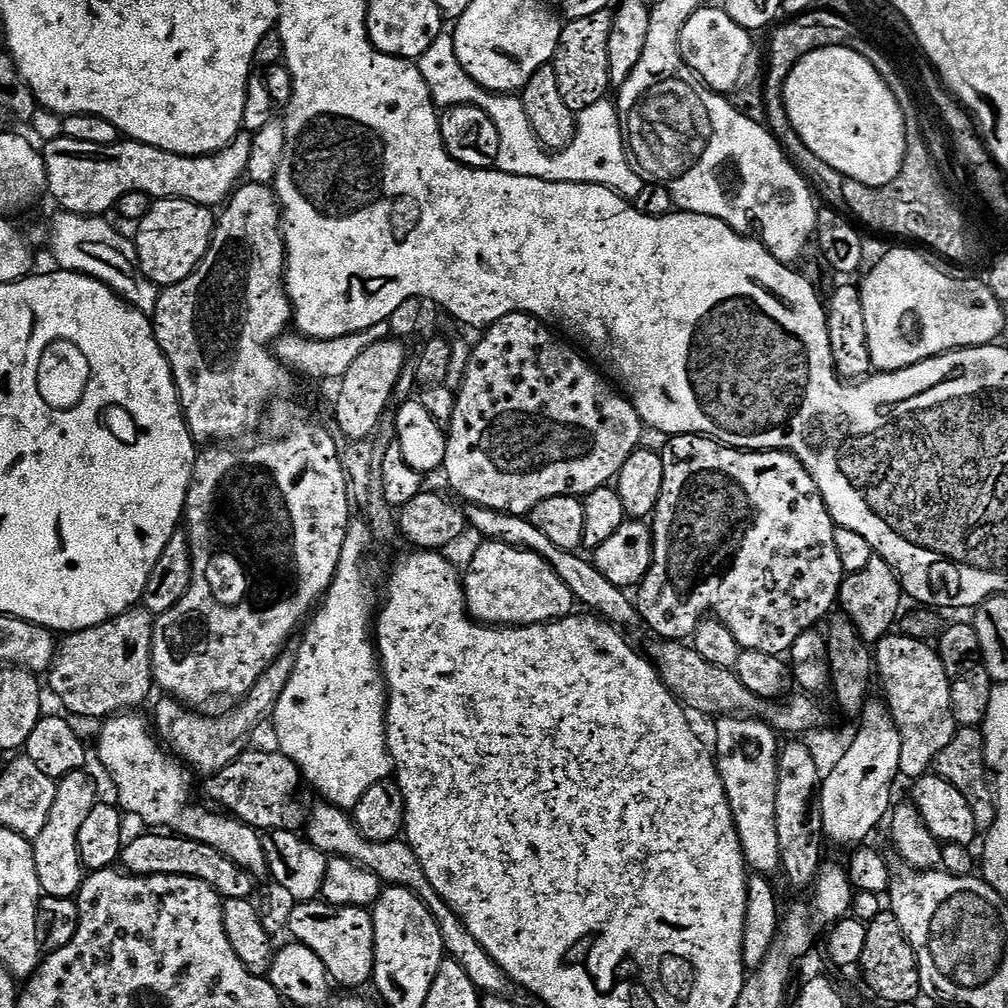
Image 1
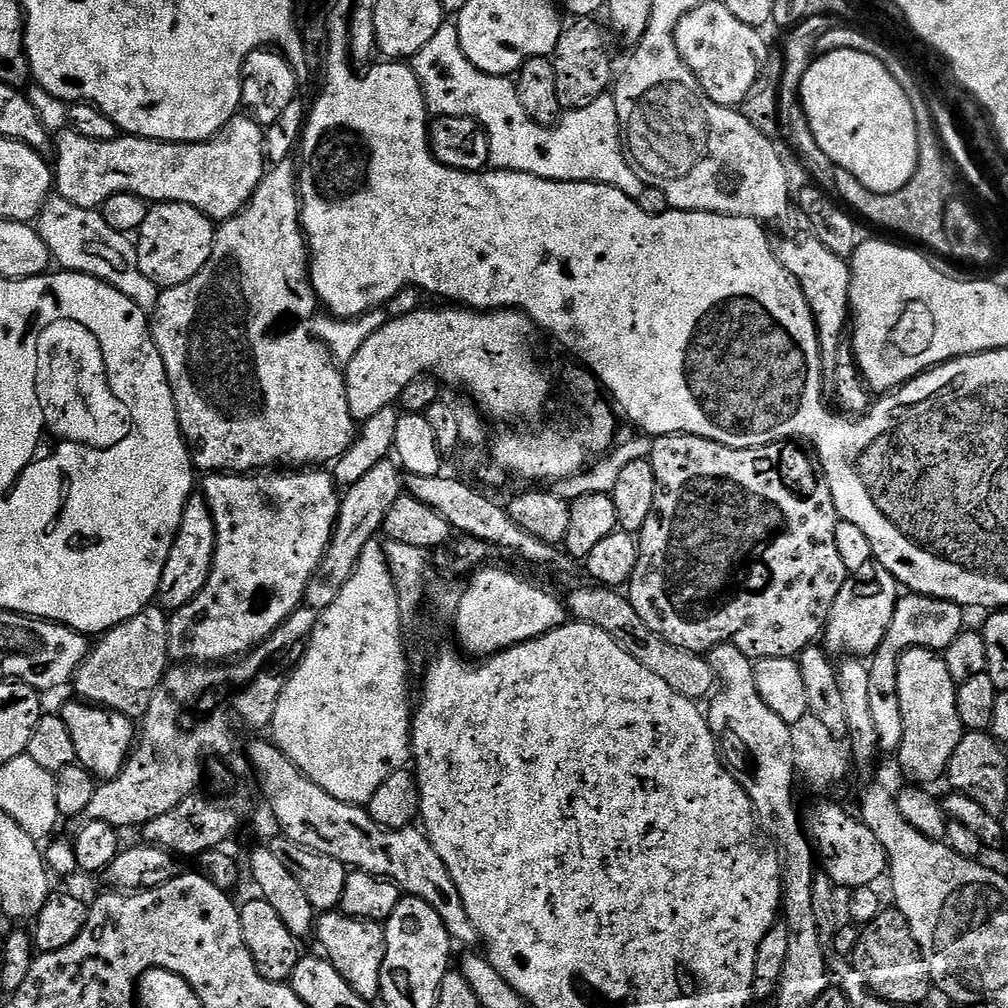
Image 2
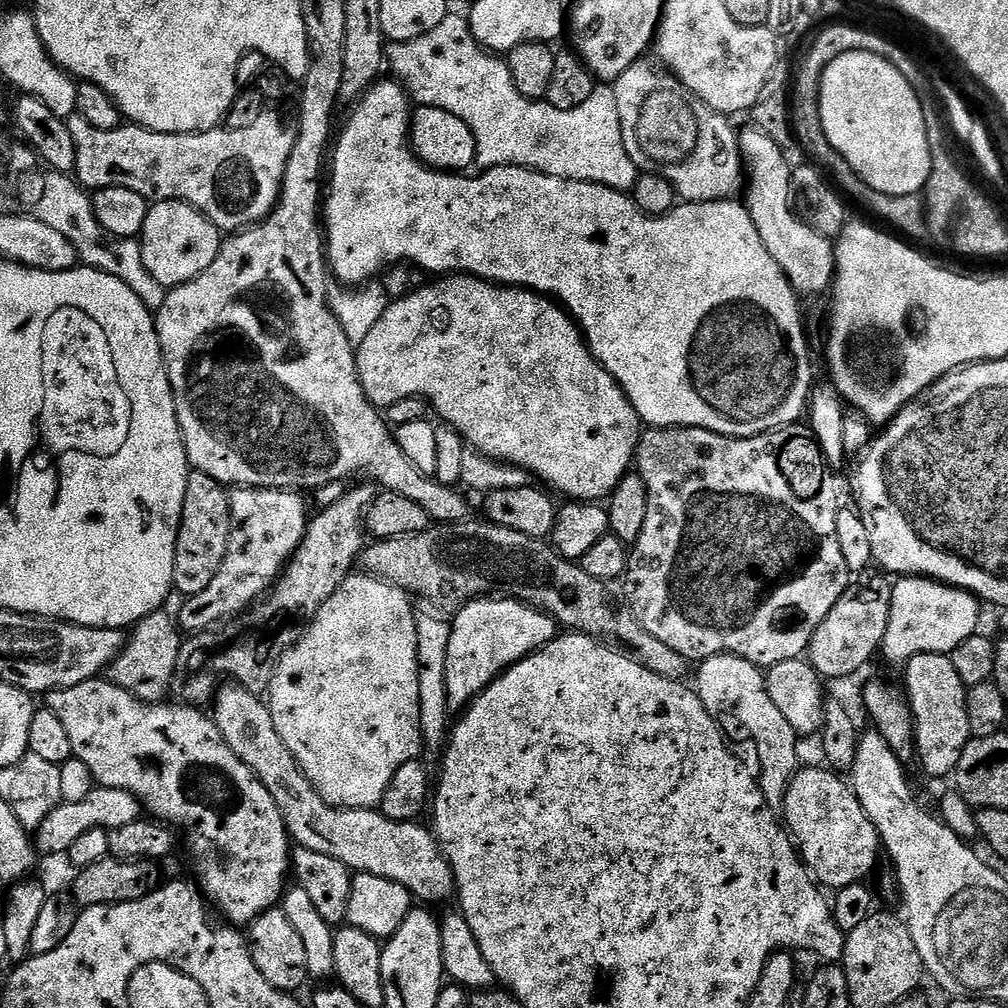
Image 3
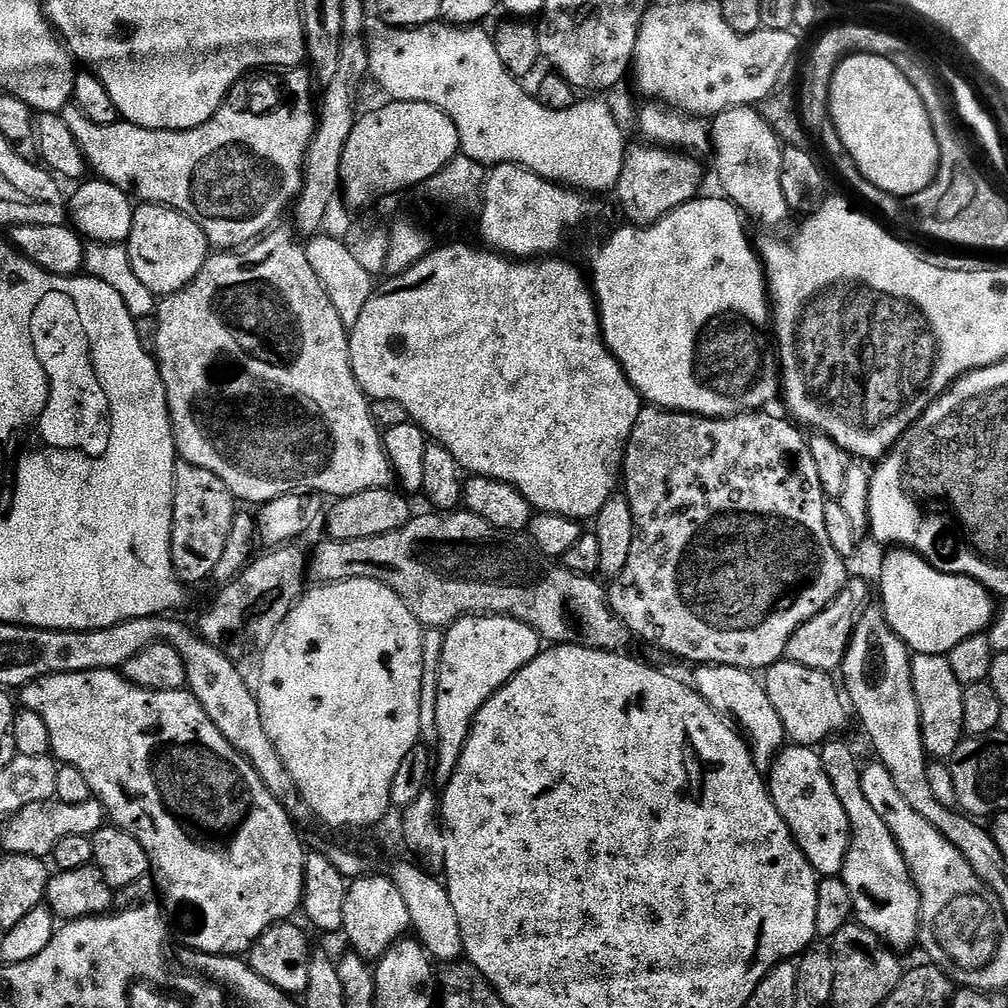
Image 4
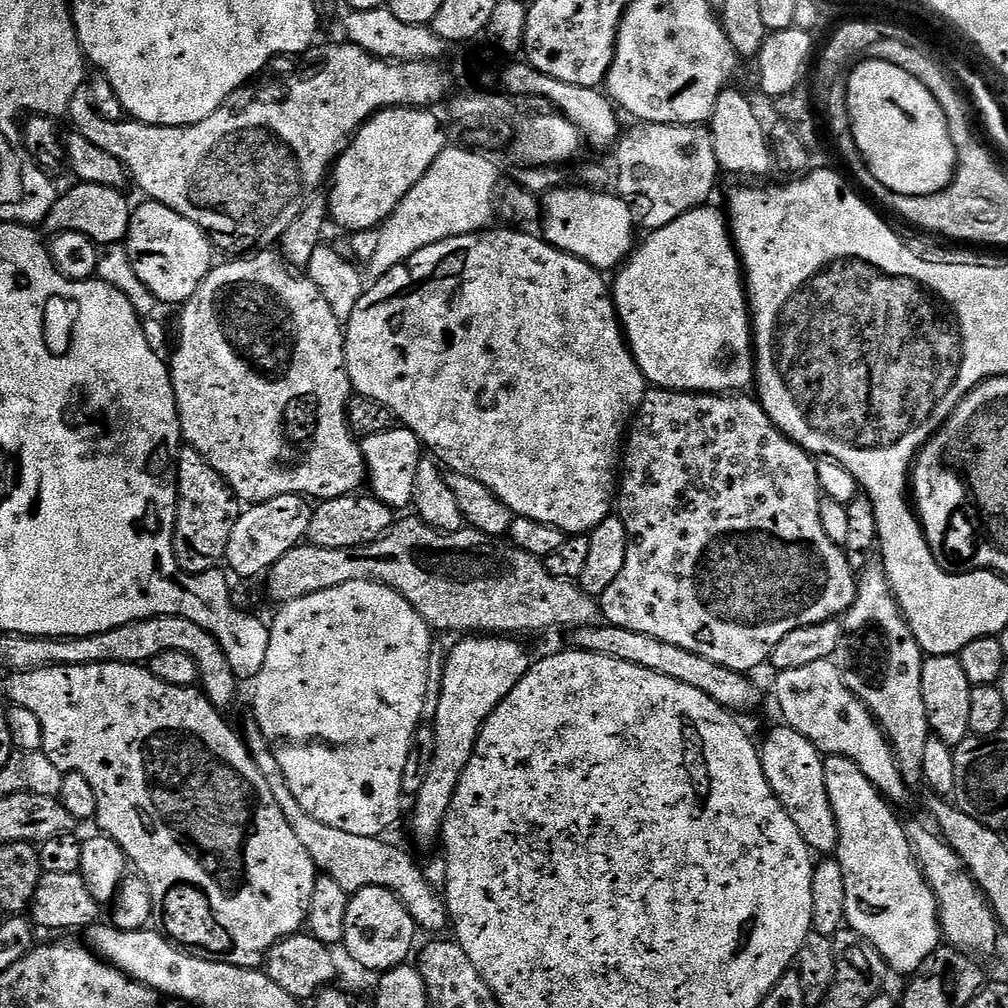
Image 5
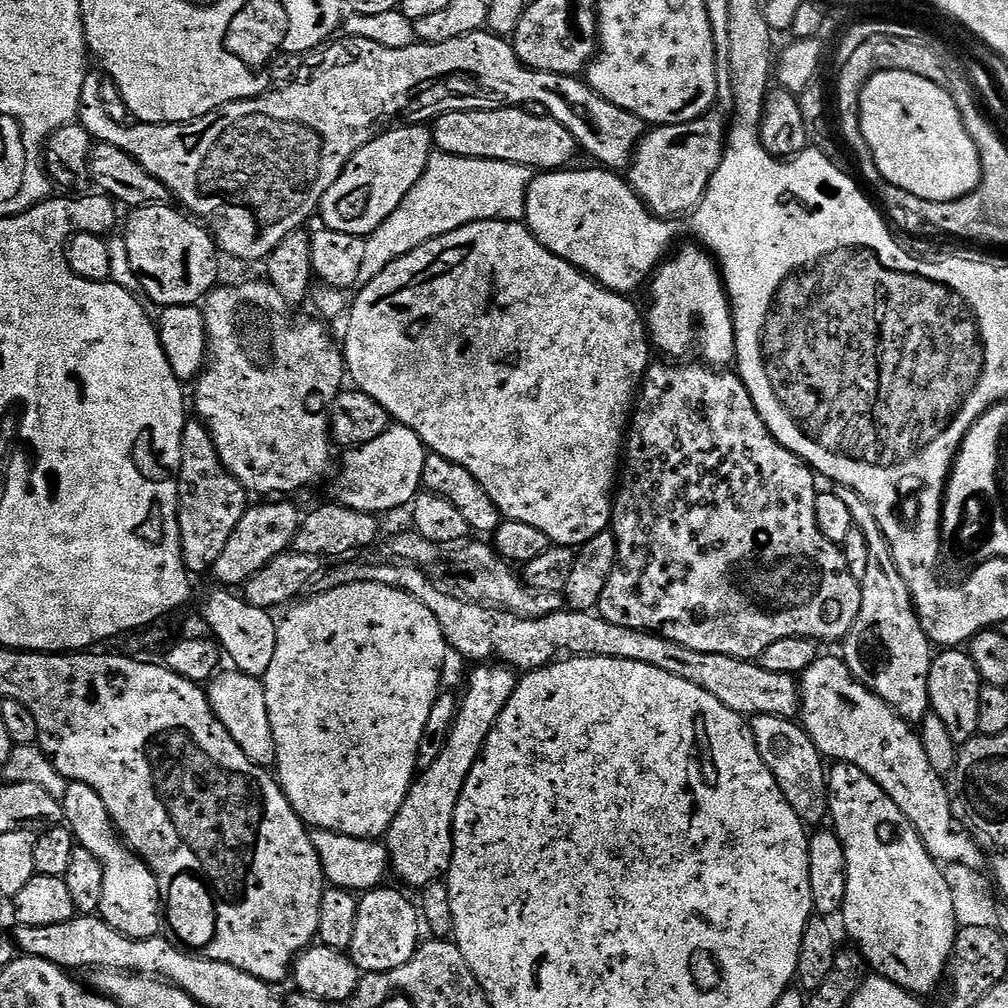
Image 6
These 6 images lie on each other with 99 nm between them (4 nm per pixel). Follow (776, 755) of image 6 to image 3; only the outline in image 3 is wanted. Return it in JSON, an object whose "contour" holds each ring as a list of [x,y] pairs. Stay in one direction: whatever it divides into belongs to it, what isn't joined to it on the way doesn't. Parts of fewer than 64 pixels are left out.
{"contour":[[[801,767],[796,775],[792,777],[784,795],[782,824],[787,835],[795,841],[795,851],[800,853],[803,867],[811,873],[815,883],[825,889],[839,890],[869,879],[867,876],[876,868],[876,859],[882,856],[882,845],[874,822],[870,822],[866,810],[862,810],[855,792],[845,781],[843,784],[836,777],[839,775],[835,771],[829,770],[827,767],[824,768]]]}

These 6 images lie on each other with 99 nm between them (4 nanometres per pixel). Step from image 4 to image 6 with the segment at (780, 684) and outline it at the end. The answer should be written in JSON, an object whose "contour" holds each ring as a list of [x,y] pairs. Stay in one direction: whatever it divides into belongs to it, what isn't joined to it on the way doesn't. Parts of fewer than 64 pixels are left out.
{"contour":[[[821,655],[805,669],[798,683],[800,685],[798,720],[821,756],[832,762],[858,766],[862,774],[878,782],[878,786],[882,786],[882,790],[894,801],[898,810],[906,814],[906,818],[922,838],[926,850],[941,865],[962,863],[964,866],[979,870],[985,867],[986,856],[984,860],[979,846],[976,845],[977,837],[971,831],[964,832],[963,826],[956,821],[956,816],[952,813],[952,800],[944,789],[945,777],[939,776],[934,766],[930,766],[930,758],[926,758],[926,750],[922,750],[919,731],[909,721],[902,719],[889,704],[882,702],[878,694],[858,683],[839,655]]]}

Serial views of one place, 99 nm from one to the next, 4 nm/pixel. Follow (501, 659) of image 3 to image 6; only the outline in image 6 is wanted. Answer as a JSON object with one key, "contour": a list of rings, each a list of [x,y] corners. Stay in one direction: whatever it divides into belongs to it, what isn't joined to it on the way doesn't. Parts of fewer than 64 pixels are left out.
{"contour":[[[484,662],[468,676],[468,693],[458,700],[456,710],[456,723],[448,732],[448,741],[438,754],[438,762],[434,766],[423,769],[412,782],[412,789],[408,792],[407,798],[402,802],[402,810],[394,818],[386,833],[386,847],[390,868],[396,872],[412,888],[423,890],[429,884],[435,884],[441,878],[447,877],[448,867],[452,865],[454,859],[454,825],[456,822],[456,807],[458,798],[464,794],[464,783],[470,779],[472,768],[478,763],[480,751],[488,743],[488,735],[496,727],[496,719],[504,714],[506,702],[512,700],[512,695],[518,691],[518,676],[513,669],[501,666],[495,662]]]}

